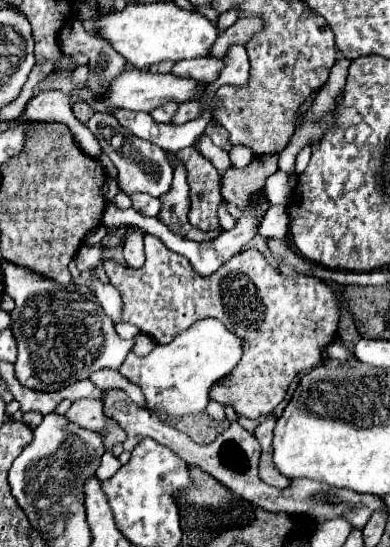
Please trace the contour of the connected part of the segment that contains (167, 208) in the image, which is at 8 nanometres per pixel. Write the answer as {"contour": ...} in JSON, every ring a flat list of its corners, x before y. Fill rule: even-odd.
{"contour":[[168,152,168,160,174,168,174,182,170,186,170,190,166,194,162,194,158,200,162,202,162,208,158,212,160,220,164,220,164,224,178,236,182,238,192,238,196,242,202,240,210,240,214,236,218,236,220,232,202,232,198,228,194,228,188,222,188,206,190,206,190,198,188,198,188,182,186,182,186,172,180,164,174,164,172,154]]}

